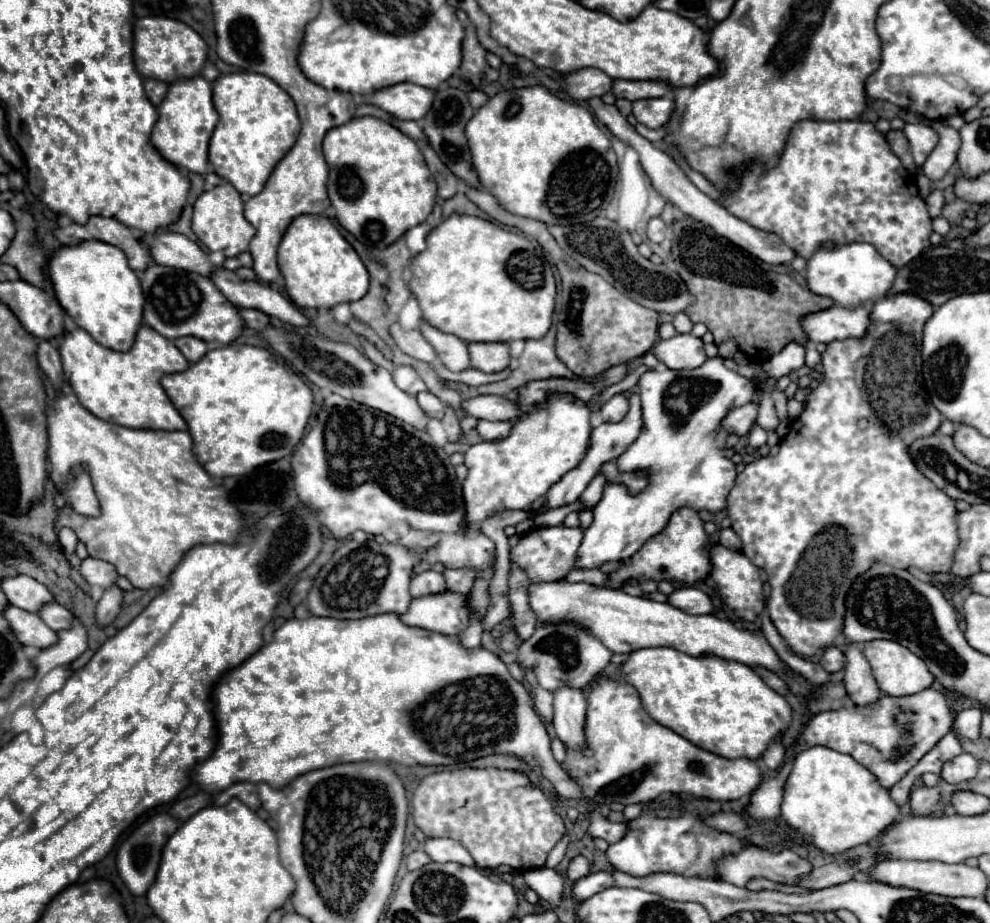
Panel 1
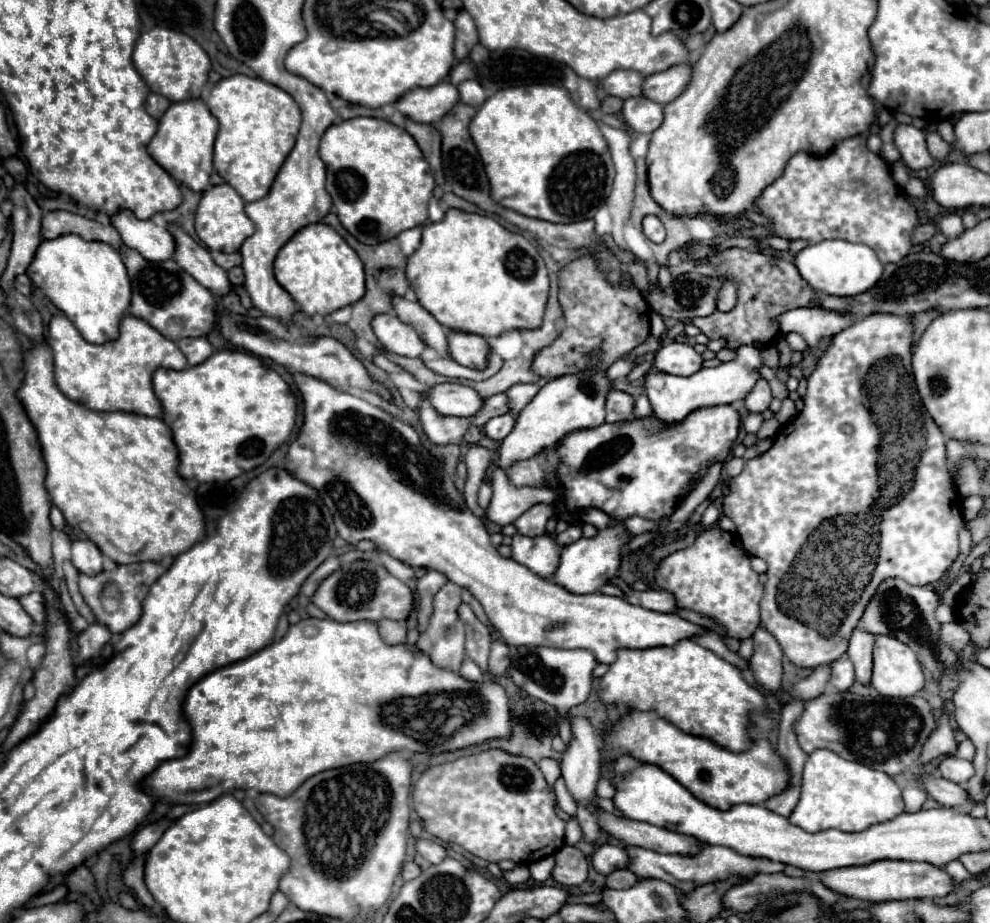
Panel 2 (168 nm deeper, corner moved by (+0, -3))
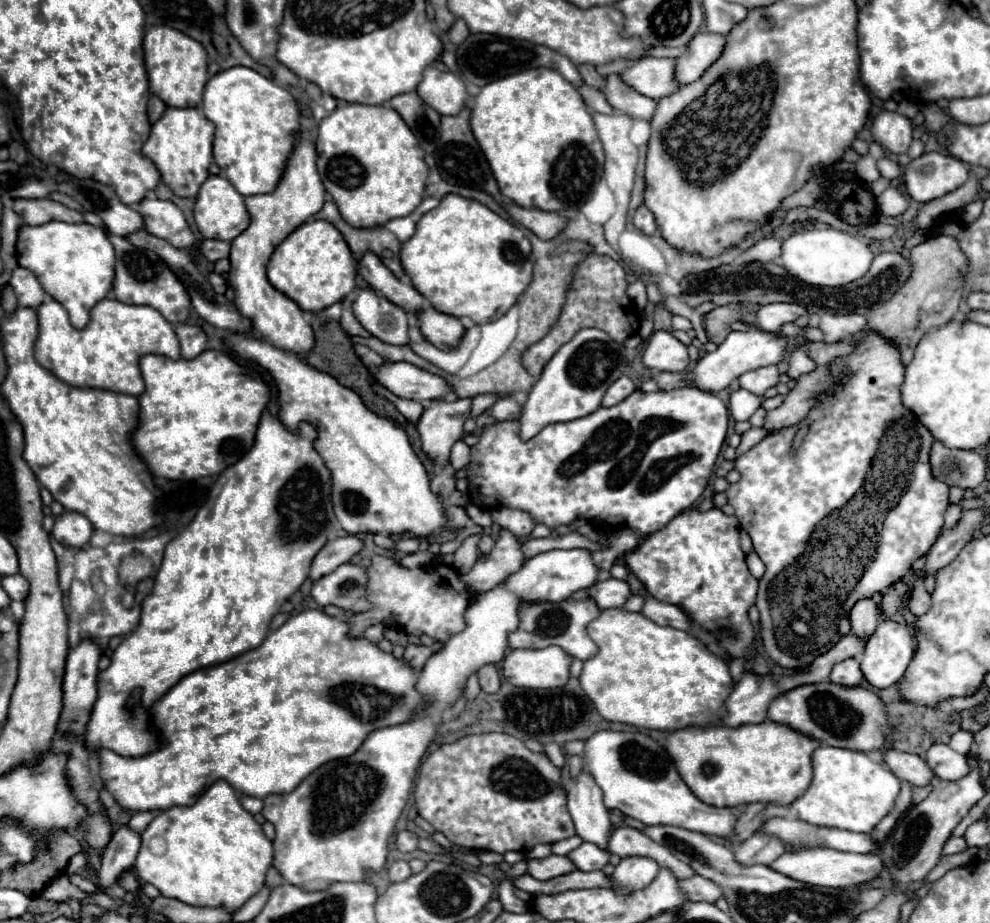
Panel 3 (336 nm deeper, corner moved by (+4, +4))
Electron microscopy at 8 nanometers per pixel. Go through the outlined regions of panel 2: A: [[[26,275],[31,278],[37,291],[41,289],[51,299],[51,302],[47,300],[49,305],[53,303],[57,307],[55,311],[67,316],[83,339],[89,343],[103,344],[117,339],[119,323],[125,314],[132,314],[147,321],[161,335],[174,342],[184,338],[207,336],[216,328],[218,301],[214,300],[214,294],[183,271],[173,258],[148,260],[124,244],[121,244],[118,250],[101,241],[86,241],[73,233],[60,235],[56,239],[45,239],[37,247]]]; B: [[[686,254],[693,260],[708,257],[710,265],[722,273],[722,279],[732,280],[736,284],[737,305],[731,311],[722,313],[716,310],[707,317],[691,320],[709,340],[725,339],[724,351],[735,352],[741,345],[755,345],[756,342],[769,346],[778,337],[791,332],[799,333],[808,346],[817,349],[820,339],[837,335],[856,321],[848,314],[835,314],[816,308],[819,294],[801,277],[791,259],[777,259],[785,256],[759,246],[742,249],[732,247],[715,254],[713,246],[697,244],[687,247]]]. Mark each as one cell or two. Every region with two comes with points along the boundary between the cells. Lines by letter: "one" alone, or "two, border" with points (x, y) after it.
A: two, border (120, 250), (123, 266), (126, 269), (130, 282), (128, 313)
B: two, border (814, 305), (790, 308), (779, 314), (774, 319), (774, 322), (781, 335)

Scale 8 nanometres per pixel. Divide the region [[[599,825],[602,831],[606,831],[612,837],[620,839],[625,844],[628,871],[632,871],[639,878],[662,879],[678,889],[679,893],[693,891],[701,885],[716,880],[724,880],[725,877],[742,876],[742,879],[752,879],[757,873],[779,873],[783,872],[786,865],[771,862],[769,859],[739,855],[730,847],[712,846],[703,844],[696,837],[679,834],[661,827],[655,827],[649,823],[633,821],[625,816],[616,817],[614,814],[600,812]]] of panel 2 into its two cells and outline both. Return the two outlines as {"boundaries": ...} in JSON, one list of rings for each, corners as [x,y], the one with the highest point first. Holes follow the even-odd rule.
{"boundaries":[[[[603,810],[600,812],[599,825],[602,831],[620,839],[625,846],[643,847],[663,854],[692,856],[699,854],[704,846],[696,837],[655,827],[649,823],[633,821],[625,816],[616,817]]],[[[704,844],[699,854],[692,856],[663,854],[633,845],[626,845],[624,849],[627,855],[626,868],[628,871],[632,871],[639,878],[662,879],[662,881],[666,881],[672,887],[678,889],[679,893],[687,893],[701,887],[701,885],[708,885],[708,883],[716,880],[724,880],[725,877],[732,876],[733,873],[742,876],[744,880],[748,880],[752,879],[757,873],[783,872],[786,866],[783,863],[771,862],[769,859],[739,855],[736,851],[732,851],[730,847],[708,844]]]]}

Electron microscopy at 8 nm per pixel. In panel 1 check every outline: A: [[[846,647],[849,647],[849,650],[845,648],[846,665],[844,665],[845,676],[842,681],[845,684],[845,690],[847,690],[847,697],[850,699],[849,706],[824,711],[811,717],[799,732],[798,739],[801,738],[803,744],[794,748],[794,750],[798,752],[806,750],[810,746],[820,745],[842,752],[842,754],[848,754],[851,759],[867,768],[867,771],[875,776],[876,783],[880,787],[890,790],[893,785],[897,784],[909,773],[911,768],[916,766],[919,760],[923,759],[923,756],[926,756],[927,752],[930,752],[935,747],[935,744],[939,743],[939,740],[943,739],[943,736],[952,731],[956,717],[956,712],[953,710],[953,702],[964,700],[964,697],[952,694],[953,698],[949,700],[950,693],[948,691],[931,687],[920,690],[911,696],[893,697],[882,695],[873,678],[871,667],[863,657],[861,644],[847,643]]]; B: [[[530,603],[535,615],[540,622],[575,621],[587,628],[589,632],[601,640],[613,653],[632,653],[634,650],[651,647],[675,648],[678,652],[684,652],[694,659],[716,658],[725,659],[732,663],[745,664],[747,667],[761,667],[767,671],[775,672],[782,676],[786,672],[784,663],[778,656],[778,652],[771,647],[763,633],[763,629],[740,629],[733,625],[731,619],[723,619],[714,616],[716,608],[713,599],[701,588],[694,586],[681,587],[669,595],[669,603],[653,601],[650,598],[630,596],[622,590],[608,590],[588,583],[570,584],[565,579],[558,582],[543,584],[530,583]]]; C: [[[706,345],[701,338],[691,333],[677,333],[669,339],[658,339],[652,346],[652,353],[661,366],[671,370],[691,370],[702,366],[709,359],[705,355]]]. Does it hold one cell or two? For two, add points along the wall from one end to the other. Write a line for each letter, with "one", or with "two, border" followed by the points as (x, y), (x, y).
A: two, border (882, 695), (872, 705), (859, 706), (850, 704)
B: two, border (669, 603), (691, 614), (714, 614)
C: one

